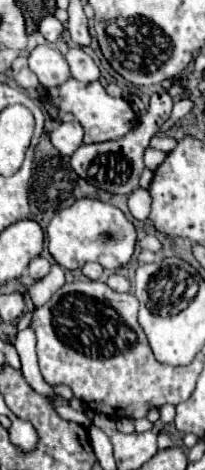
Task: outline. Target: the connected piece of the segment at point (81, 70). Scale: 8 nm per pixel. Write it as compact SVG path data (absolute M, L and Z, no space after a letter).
M69 48L69 52L65 54L65 60L69 62L71 78L75 78L79 82L85 82L85 84L99 80L99 76L101 76L99 66L81 48Z

